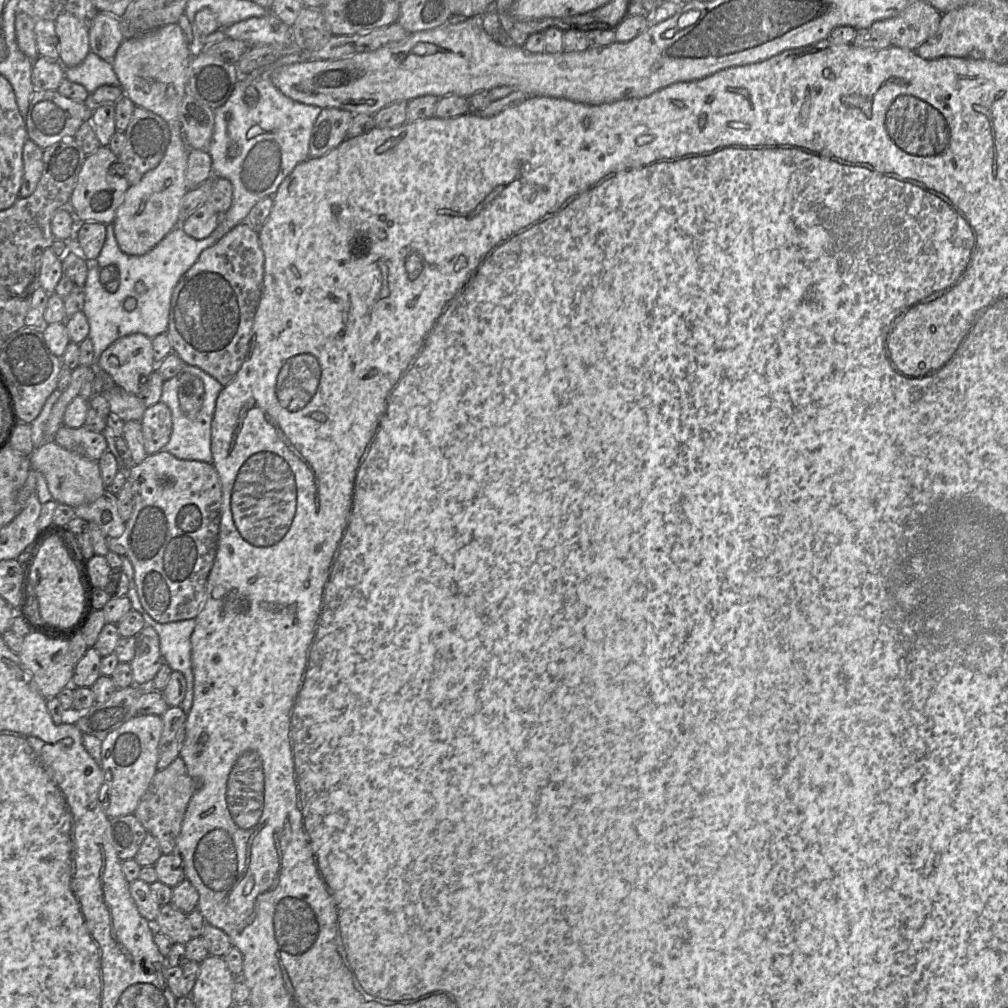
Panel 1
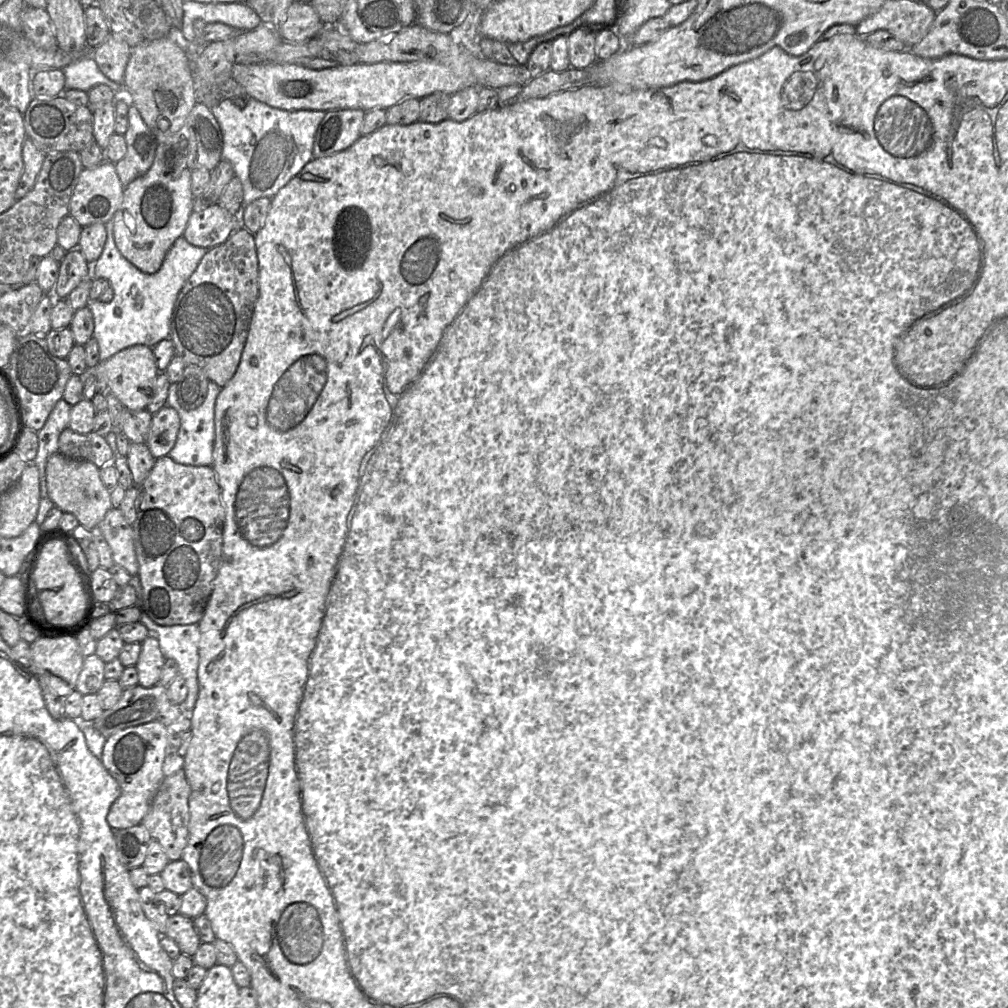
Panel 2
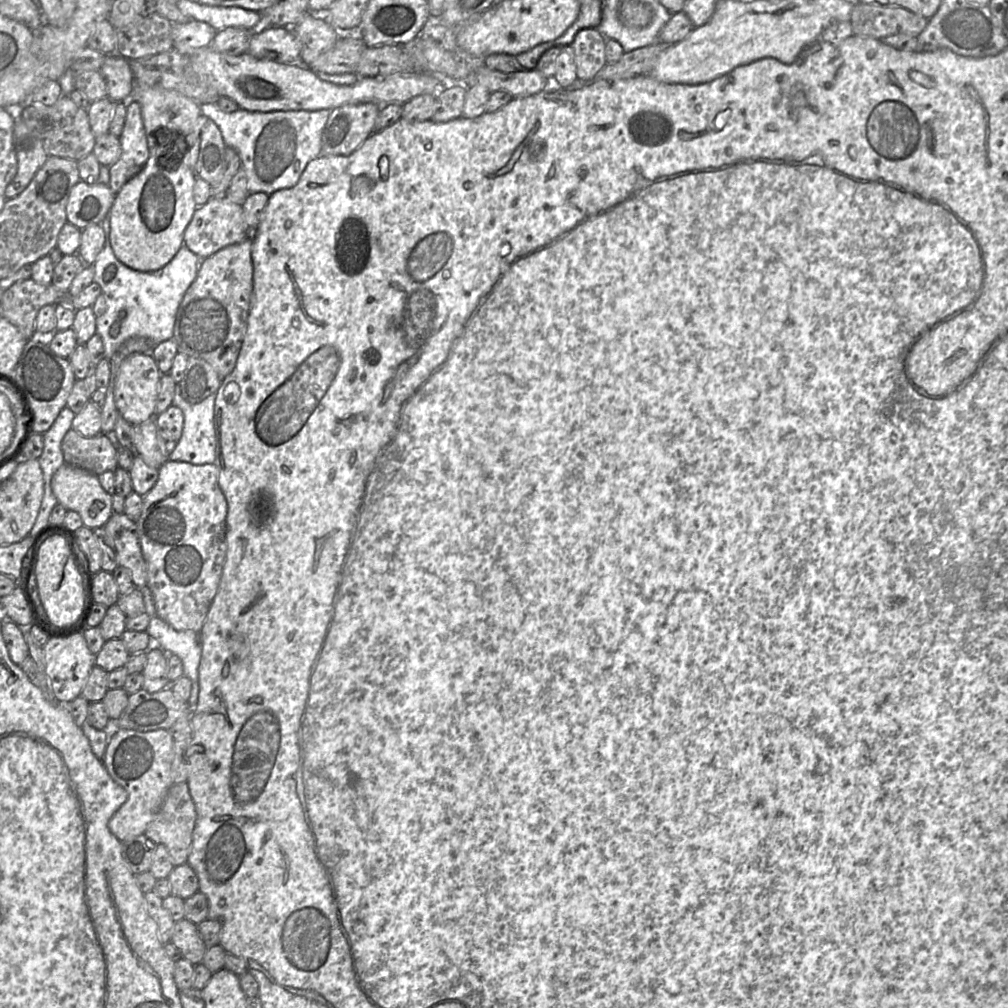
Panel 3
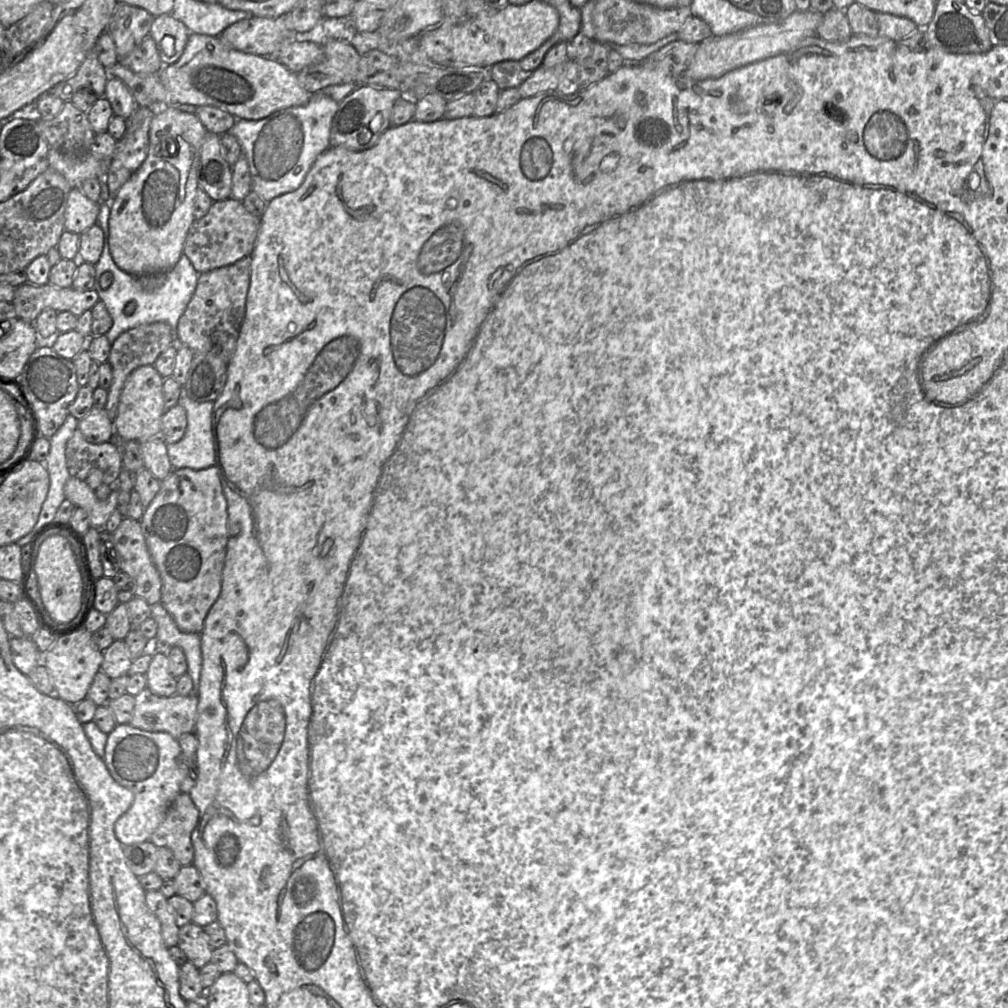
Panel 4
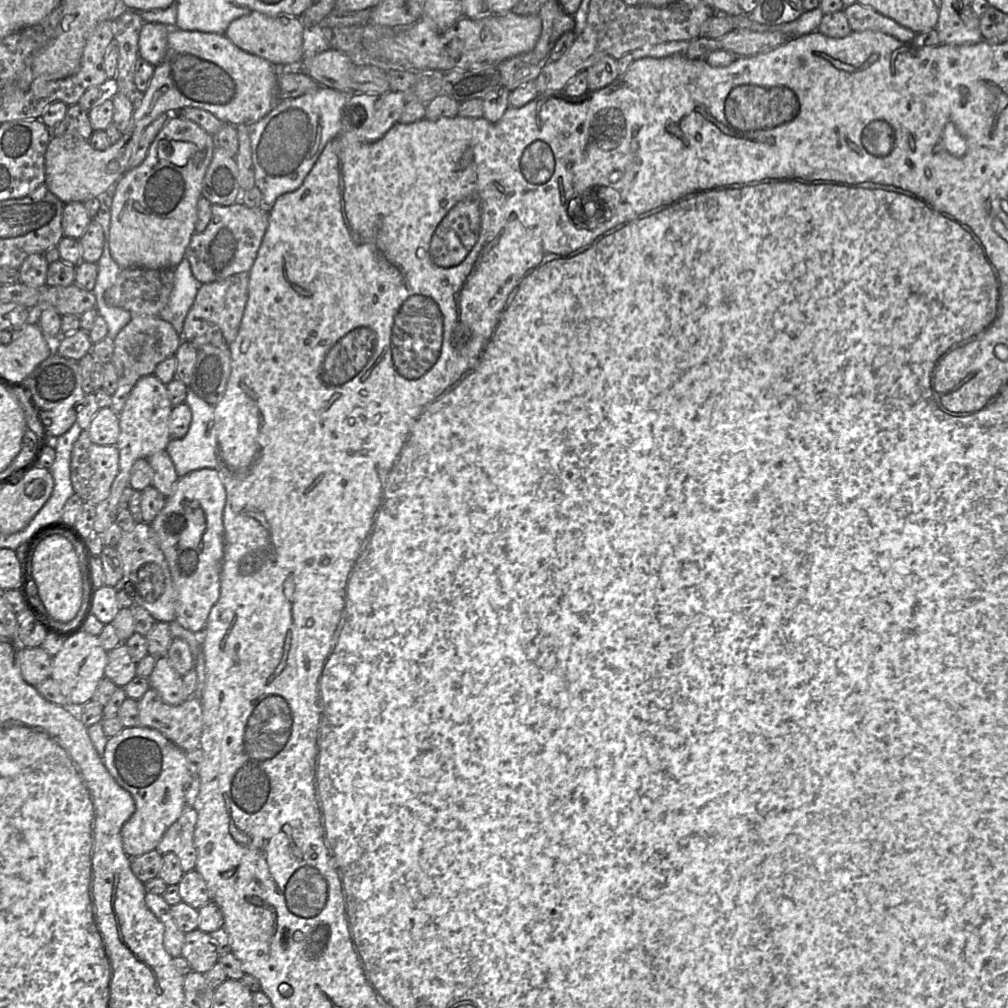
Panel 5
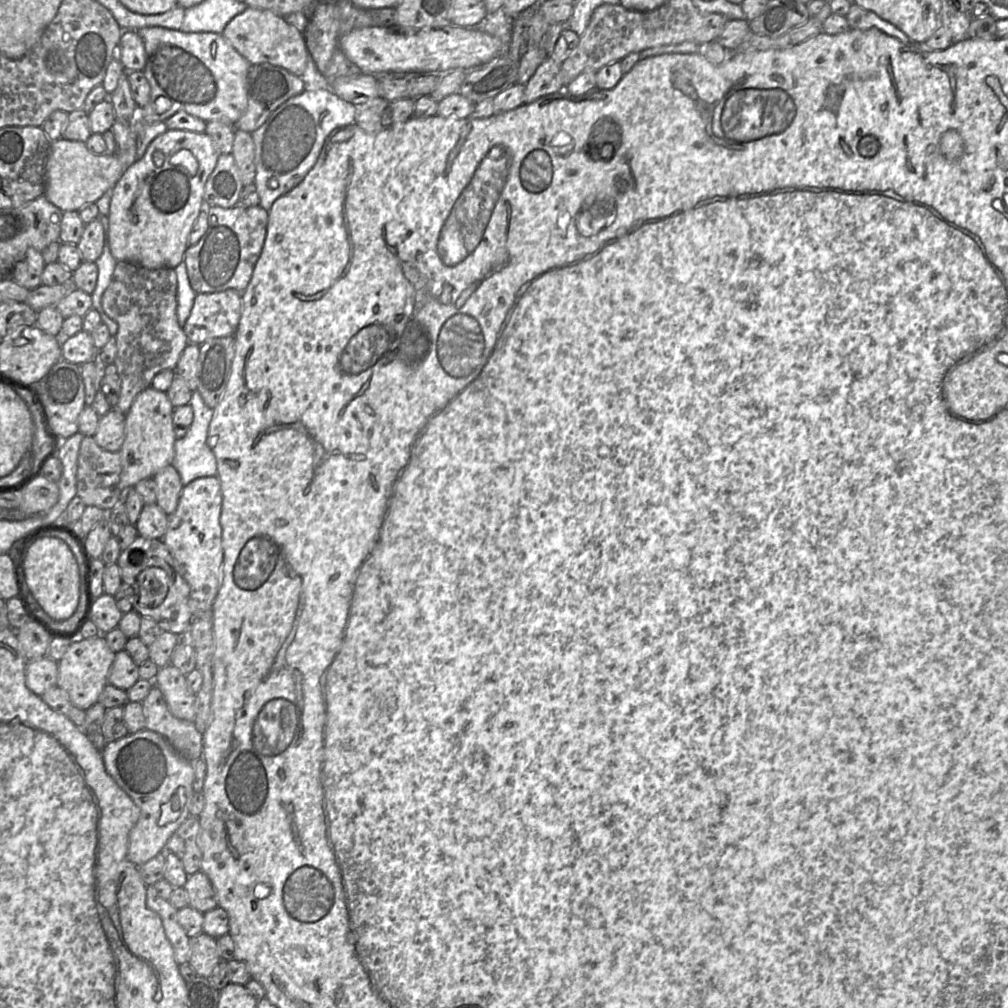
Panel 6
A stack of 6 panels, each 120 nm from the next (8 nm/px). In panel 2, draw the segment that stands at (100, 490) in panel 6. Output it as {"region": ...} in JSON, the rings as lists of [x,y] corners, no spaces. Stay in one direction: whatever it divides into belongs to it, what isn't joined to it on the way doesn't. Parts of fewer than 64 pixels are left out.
{"region":[[[67,427],[60,434],[58,445],[61,454],[91,462],[98,468],[111,463],[115,458],[105,437],[93,431],[79,434]]]}

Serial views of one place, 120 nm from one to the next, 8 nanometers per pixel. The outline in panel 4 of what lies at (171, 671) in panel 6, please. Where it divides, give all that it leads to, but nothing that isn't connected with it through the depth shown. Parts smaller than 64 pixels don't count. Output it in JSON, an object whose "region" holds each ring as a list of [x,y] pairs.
{"region":[[[155,649],[145,676],[147,688],[155,695],[170,697],[176,694],[177,678],[170,672],[166,649]]]}

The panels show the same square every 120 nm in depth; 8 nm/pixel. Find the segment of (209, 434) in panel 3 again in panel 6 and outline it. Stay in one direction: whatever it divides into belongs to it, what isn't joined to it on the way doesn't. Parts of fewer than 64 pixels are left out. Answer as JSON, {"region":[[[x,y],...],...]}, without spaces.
{"region":[[[198,391],[190,400],[194,412],[193,422],[186,435],[175,441],[172,465],[178,471],[183,486],[207,476],[217,476],[217,461],[207,444],[213,409],[207,406]]]}

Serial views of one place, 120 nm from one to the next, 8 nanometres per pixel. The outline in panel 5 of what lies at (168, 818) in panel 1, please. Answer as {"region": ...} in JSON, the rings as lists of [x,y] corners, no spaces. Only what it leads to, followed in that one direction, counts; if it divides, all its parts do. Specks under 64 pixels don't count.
{"region":[[[185,805],[180,817],[163,834],[156,849],[163,855],[174,853],[184,873],[195,870],[197,852],[194,846],[194,831],[197,812],[194,807]]]}

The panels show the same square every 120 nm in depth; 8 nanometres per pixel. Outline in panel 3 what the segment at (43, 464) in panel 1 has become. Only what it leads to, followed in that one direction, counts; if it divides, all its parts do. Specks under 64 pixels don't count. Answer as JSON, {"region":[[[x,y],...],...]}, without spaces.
{"region":[[[64,463],[52,476],[51,489],[58,503],[81,516],[85,527],[104,527],[113,514],[112,495],[103,489],[97,475],[82,468]]]}

